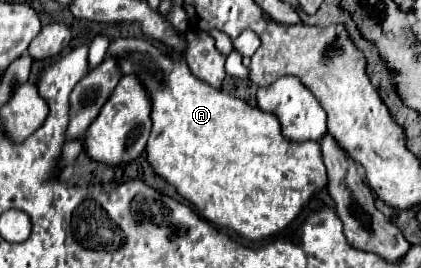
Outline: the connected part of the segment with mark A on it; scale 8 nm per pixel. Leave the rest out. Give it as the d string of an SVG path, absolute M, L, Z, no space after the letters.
M117 39L109 45L107 55L117 57L123 75L139 75L149 91L153 103L153 131L147 143L147 161L155 173L169 181L187 201L191 201L207 221L233 229L243 239L265 241L289 229L289 225L309 205L313 195L327 187L329 179L321 159L321 145L311 141L297 143L285 139L275 115L267 111L263 113L243 99L209 87L191 75L185 61L171 59L167 53L153 47L147 39Z

